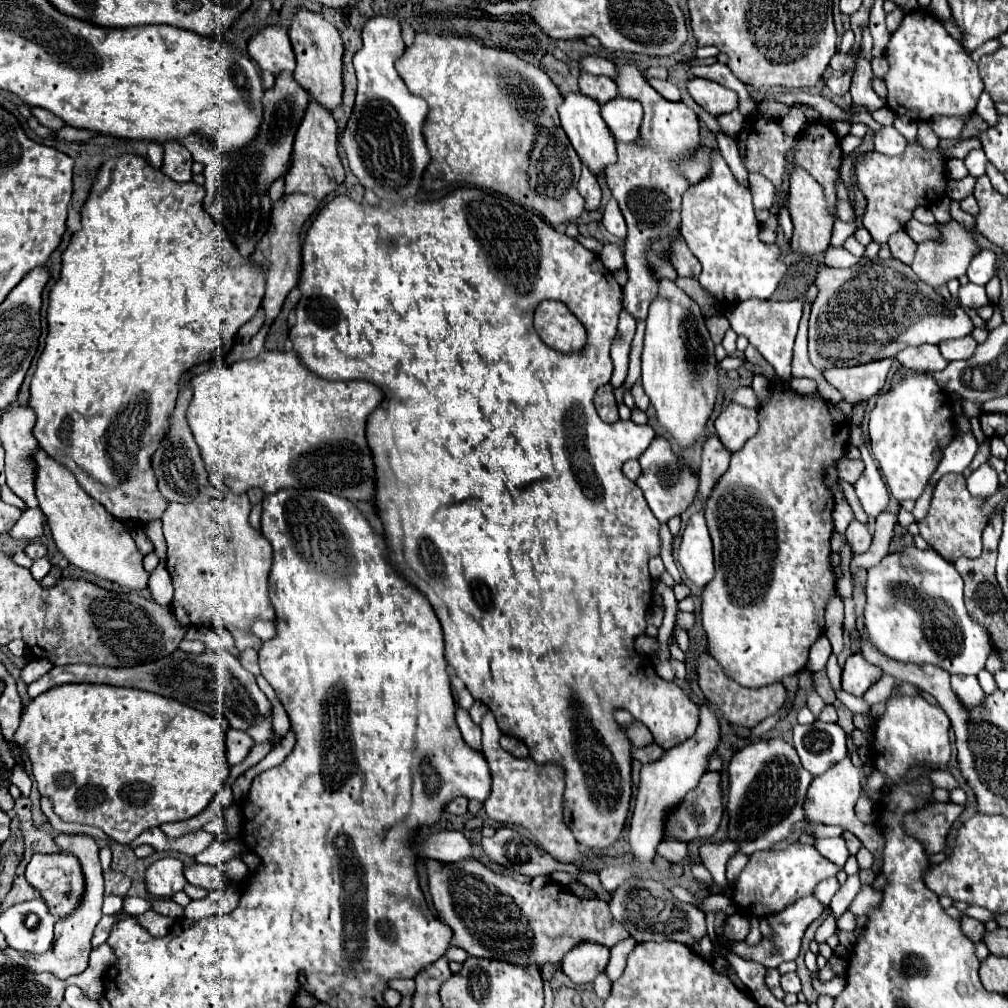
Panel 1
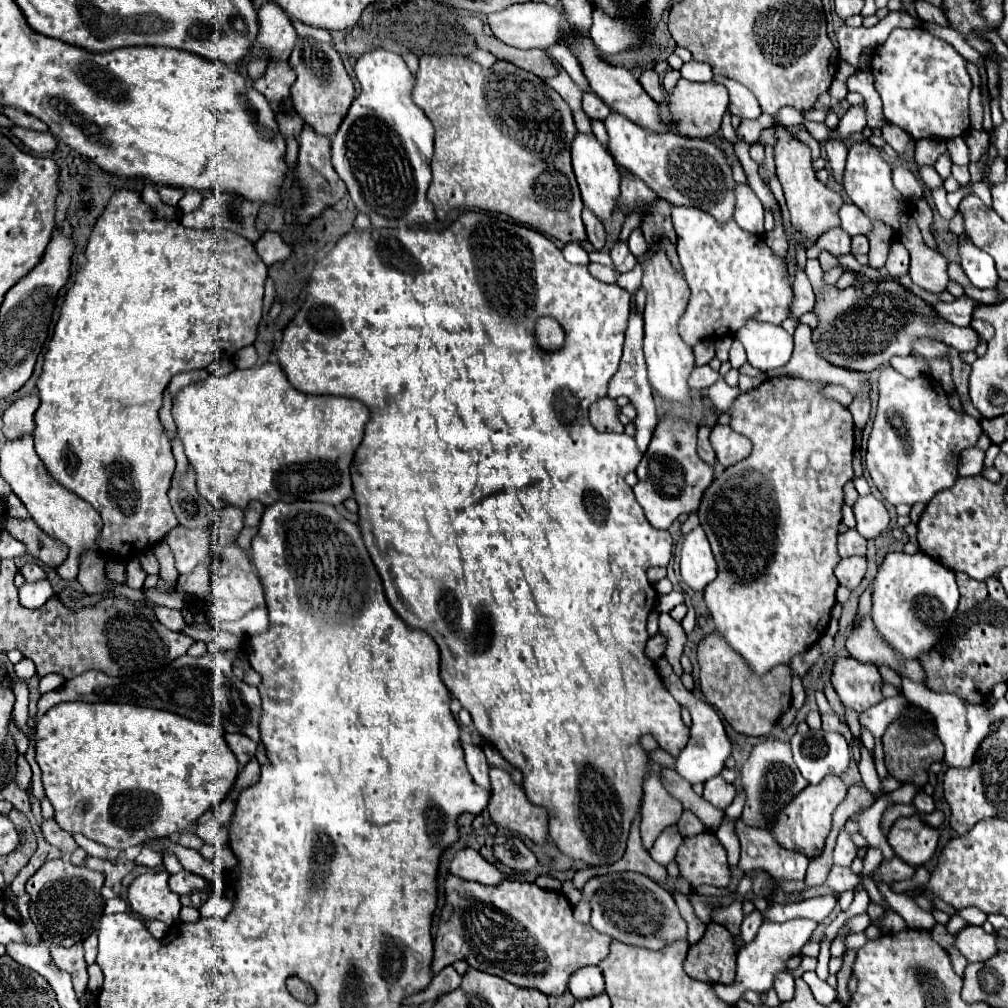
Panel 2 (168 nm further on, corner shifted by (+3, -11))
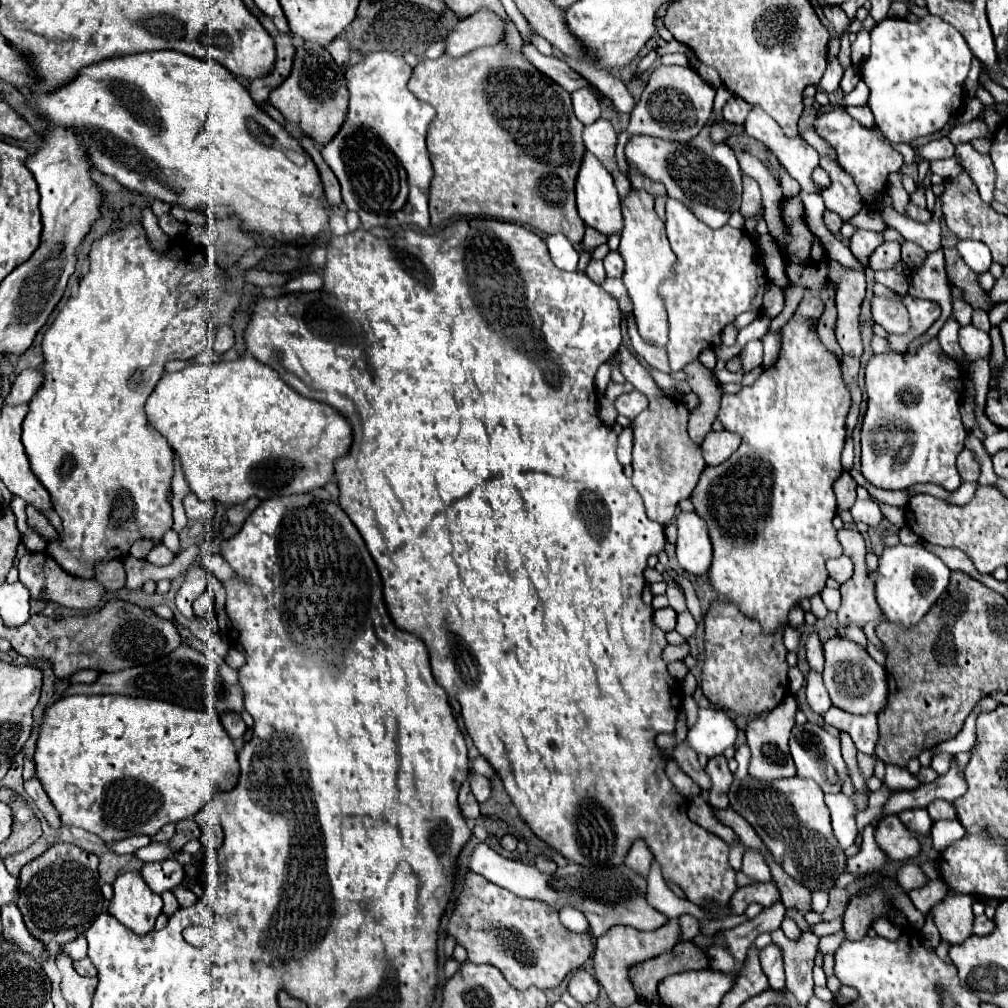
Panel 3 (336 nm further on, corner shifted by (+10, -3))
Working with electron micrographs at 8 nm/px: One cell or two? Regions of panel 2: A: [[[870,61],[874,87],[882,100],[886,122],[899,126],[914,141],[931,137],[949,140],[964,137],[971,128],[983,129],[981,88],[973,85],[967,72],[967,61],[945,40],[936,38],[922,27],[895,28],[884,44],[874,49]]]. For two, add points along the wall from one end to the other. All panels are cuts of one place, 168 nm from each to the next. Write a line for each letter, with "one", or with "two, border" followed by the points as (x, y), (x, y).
A: two, border (973, 85), (969, 92), (967, 103), (969, 105), (969, 125), (971, 127)

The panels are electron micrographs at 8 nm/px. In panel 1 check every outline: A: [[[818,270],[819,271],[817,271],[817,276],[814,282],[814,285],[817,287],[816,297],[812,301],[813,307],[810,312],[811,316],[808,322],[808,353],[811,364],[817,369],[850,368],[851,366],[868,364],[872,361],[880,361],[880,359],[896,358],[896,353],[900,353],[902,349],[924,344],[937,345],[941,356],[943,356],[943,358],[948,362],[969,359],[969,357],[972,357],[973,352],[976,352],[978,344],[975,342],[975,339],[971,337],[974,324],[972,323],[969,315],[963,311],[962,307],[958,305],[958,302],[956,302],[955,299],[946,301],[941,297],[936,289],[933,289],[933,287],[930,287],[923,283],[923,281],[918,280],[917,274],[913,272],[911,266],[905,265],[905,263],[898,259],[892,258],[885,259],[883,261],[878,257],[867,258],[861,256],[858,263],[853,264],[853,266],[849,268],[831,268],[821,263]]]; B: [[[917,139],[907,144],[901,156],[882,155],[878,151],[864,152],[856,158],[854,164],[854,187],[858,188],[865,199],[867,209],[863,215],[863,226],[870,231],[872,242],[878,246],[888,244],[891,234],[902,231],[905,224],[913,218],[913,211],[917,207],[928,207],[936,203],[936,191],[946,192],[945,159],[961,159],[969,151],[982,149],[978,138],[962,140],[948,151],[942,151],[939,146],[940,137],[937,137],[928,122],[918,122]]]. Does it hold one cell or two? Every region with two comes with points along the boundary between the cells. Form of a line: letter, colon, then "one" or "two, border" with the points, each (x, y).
A: two, border (970, 335), (966, 334), (956, 338), (943, 339), (936, 344)
B: two, border (915, 142), (918, 142), (928, 151), (938, 148)

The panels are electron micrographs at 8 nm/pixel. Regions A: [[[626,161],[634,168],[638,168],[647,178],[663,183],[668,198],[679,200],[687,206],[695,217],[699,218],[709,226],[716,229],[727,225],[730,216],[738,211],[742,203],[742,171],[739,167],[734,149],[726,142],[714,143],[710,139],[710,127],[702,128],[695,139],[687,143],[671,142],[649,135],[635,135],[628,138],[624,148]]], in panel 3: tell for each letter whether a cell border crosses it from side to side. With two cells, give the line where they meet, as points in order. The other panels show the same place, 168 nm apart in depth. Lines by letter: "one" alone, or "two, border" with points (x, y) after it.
A: one

